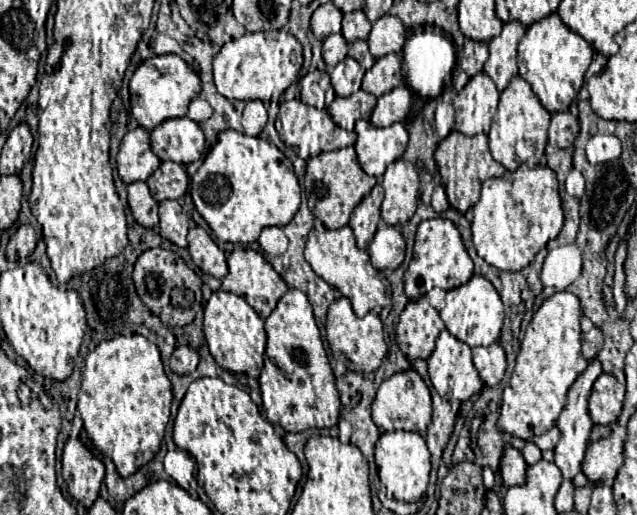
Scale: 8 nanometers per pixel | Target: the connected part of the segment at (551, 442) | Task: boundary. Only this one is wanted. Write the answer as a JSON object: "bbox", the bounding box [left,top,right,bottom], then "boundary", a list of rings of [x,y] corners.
{"bbox":[530,427,560,451],"boundary":[[[552,427],[552,429],[546,431],[544,435],[540,435],[538,439],[530,439],[530,441],[534,441],[534,443],[544,451],[544,449],[554,449],[558,439],[560,439],[560,429],[558,429],[558,427]]]}

